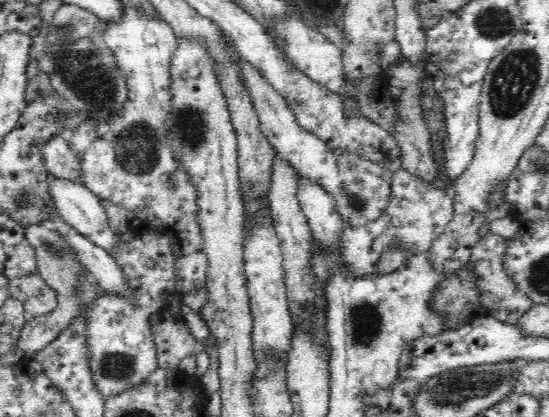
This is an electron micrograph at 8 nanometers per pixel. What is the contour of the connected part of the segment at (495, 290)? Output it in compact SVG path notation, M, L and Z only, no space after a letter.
M486 235L481 237L472 249L470 262L467 265L469 270L475 272L481 296L481 306L489 315L499 321L517 323L531 307L533 302L527 297L525 292L520 292L519 287L513 282L513 278L507 273L507 268L503 264L505 253L507 253L507 240L499 235Z

